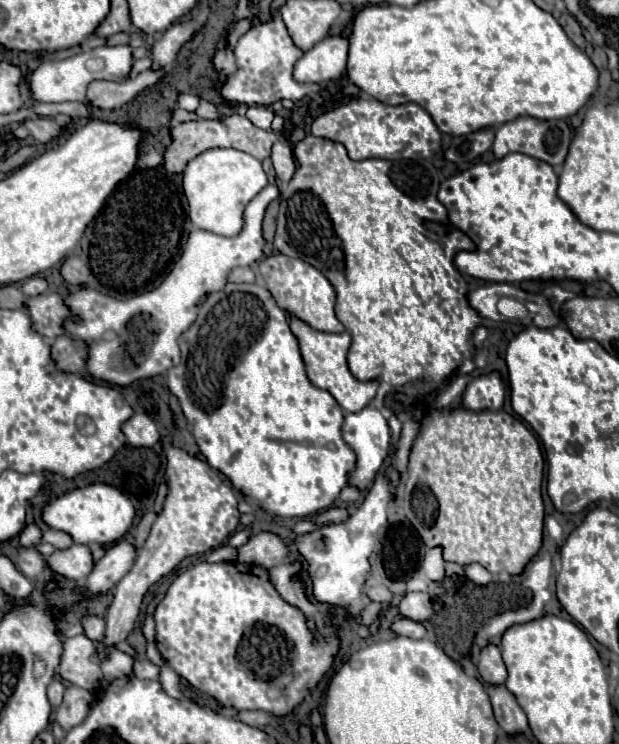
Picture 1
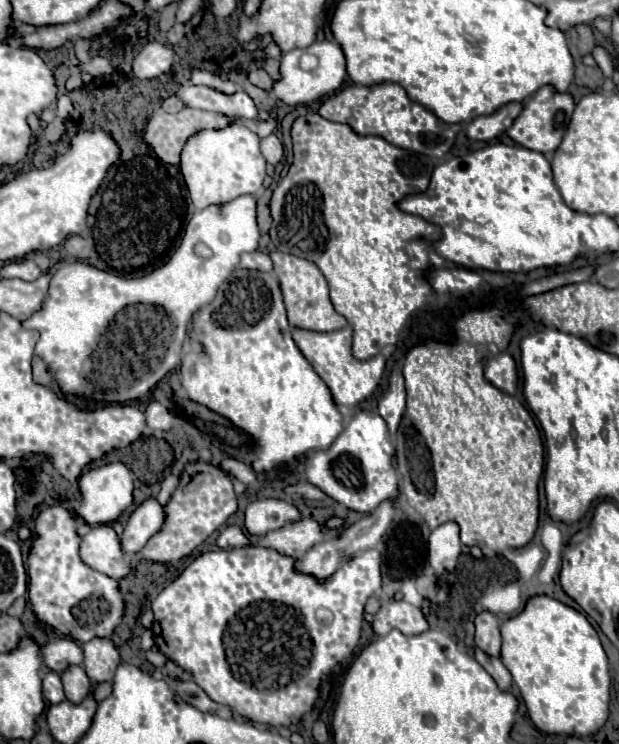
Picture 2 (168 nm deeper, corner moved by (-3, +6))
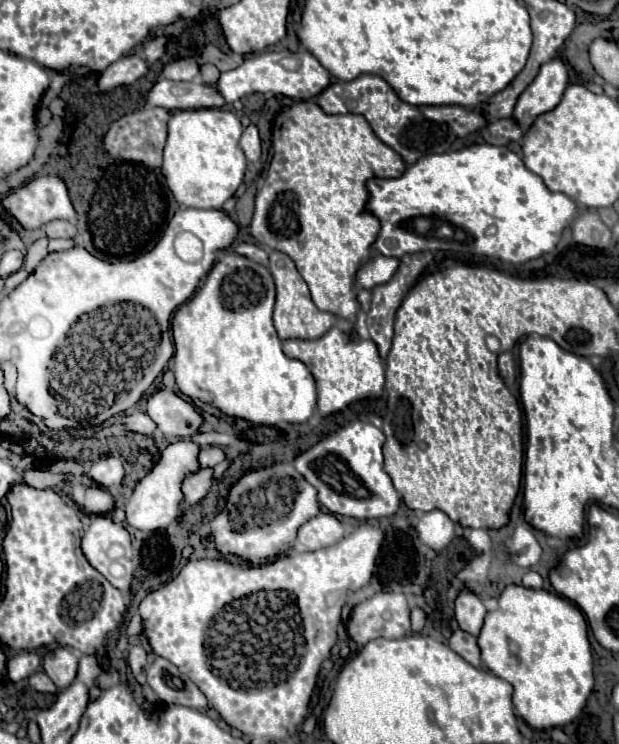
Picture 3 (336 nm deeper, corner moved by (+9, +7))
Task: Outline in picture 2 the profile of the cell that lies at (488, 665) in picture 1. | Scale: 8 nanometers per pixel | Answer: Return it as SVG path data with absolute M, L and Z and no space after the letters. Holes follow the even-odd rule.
M484 610L474 618L474 626L476 626L476 634L474 634L476 646L482 648L490 656L498 656L500 654L500 642L502 642L498 616Z

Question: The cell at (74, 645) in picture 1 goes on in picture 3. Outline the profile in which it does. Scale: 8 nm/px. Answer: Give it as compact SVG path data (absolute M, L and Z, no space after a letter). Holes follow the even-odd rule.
M20 651L16 657L8 659L8 679L10 681L20 681L40 669L40 655L36 651Z

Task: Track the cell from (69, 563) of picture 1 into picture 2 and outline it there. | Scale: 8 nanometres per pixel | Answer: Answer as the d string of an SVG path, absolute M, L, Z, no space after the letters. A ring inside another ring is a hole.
M110 524L94 526L80 546L82 560L98 572L108 574L110 578L122 580L130 574L130 564L122 552L120 538Z

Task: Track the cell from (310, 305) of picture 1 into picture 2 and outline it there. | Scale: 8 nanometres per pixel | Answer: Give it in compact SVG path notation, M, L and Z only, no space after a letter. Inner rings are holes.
M278 250L270 252L270 258L274 262L274 272L276 272L280 286L282 286L290 326L314 330L314 332L332 332L332 330L340 330L340 328L348 326L346 318L334 310L330 296L328 296L328 284L314 262L292 256L292 254L284 254Z

